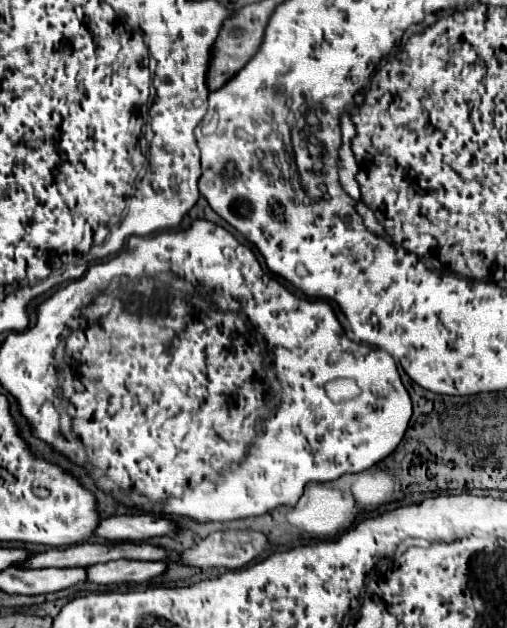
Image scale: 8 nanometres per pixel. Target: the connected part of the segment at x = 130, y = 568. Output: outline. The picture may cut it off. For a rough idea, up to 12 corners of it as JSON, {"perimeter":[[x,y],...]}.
{"perimeter":[[113,560],[87,568],[89,582],[145,582],[167,562]]}

